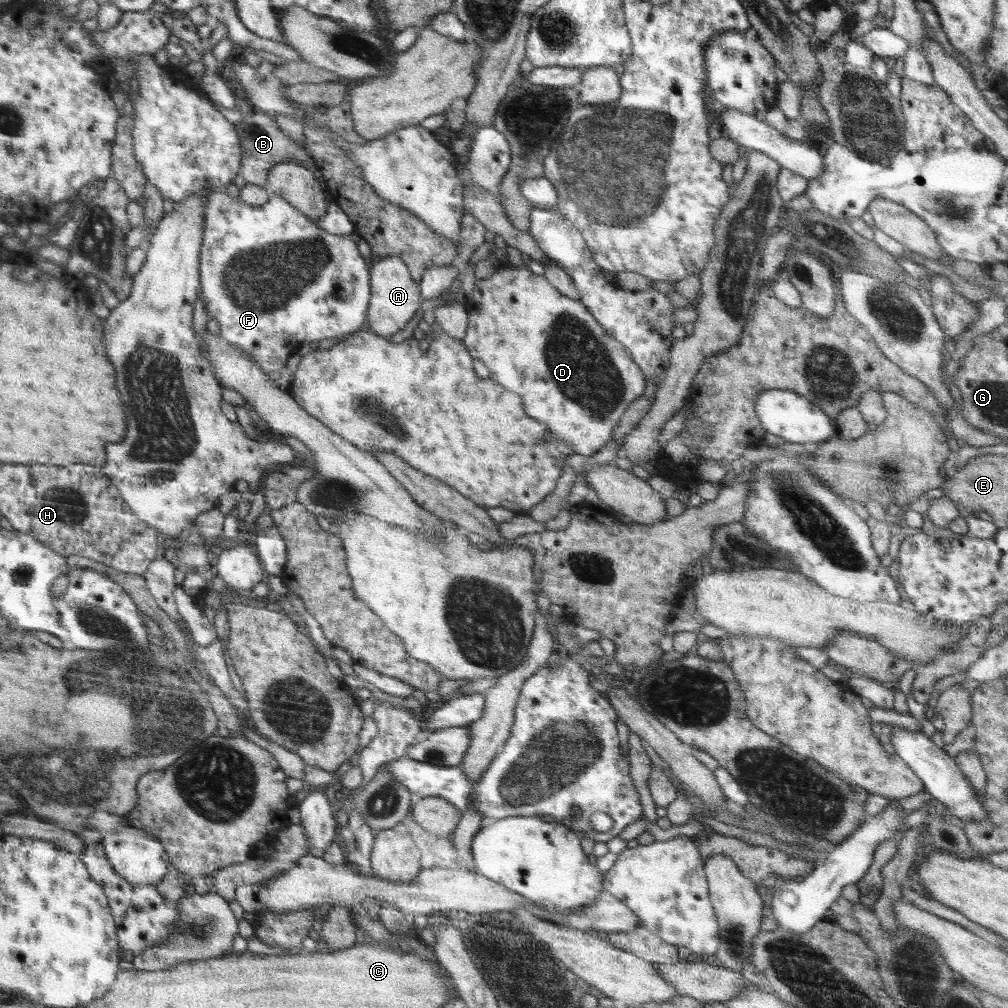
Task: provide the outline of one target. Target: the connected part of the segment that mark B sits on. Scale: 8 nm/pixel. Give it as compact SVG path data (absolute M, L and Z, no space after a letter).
M253 110L250 116L243 118L240 123L236 123L234 126L235 130L239 131L239 138L242 140L243 169L240 169L240 174L243 176L246 184L255 184L265 188L268 171L274 166L288 161L296 161L306 166L308 170L317 170L318 167L304 148L295 143L286 133L282 132L272 115L264 111Z

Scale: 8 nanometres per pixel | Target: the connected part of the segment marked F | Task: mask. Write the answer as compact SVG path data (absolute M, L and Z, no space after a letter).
M215 192L207 198L206 204L206 224L204 224L204 238L201 252L201 282L202 282L202 298L208 319L214 318L220 326L220 335L227 342L242 346L247 354L255 362L258 362L266 373L273 370L281 370L288 360L288 354L294 352L304 340L314 345L314 340L322 340L322 338L336 338L342 334L352 335L356 331L366 329L367 308L370 301L371 286L370 269L358 252L357 243L350 239L350 235L330 234L319 227L316 222L312 222L310 218L292 206L287 199L269 192L269 199L262 206L252 206L244 202L240 196L232 197L225 192Z

